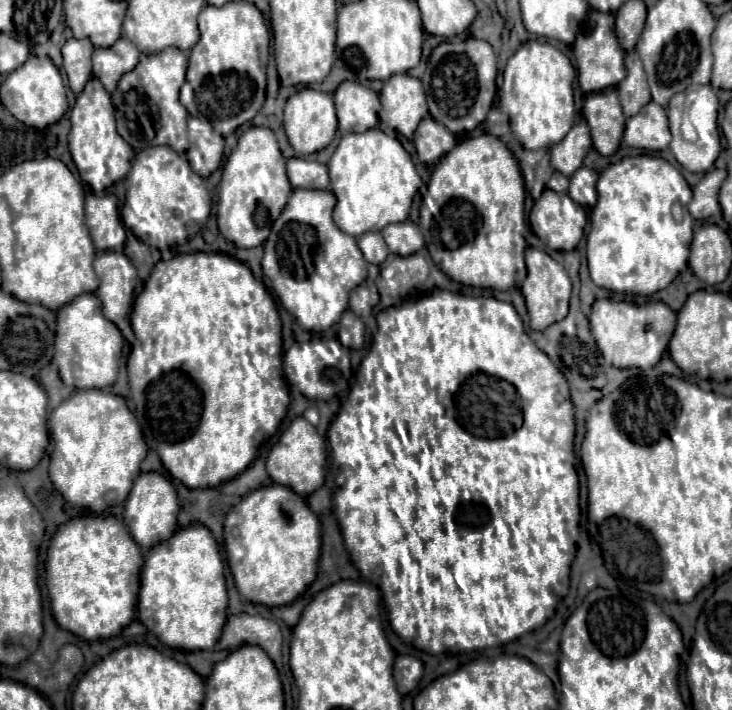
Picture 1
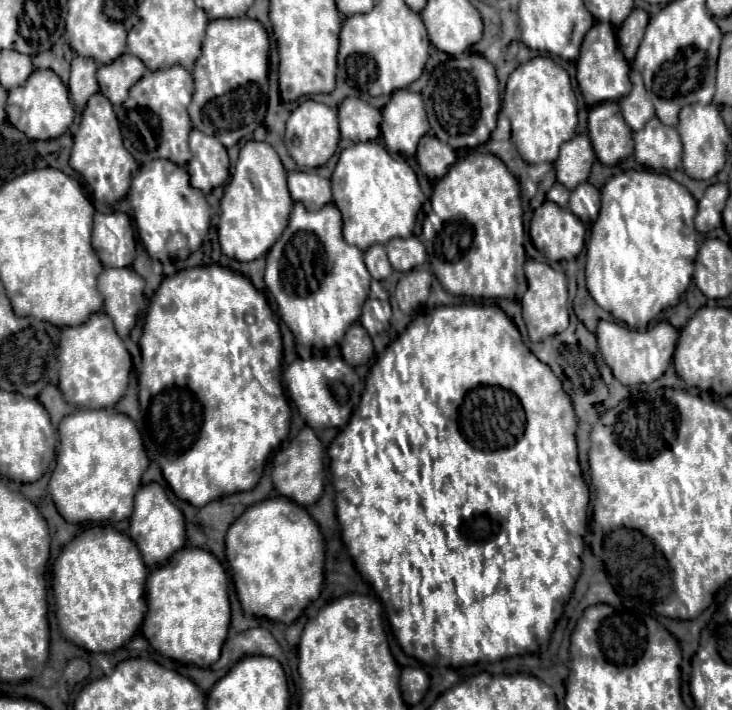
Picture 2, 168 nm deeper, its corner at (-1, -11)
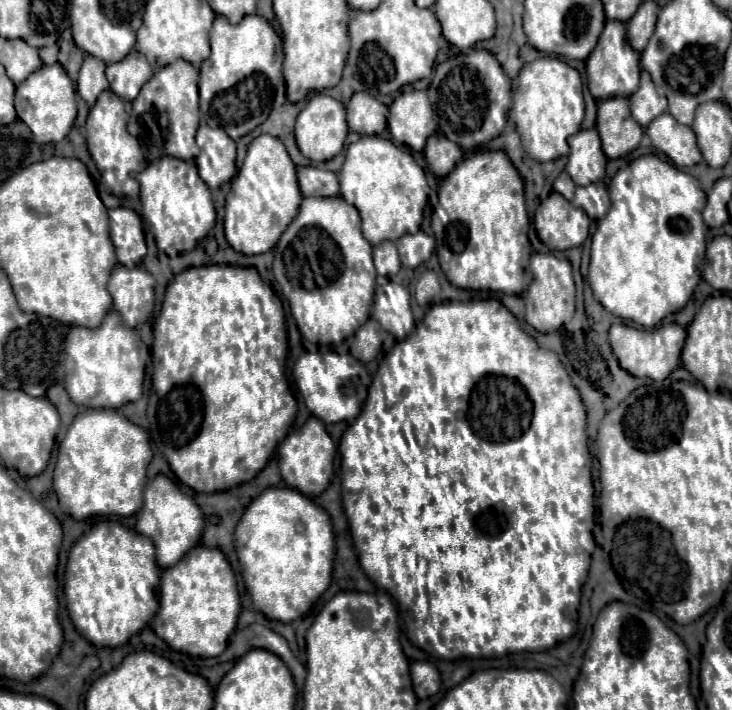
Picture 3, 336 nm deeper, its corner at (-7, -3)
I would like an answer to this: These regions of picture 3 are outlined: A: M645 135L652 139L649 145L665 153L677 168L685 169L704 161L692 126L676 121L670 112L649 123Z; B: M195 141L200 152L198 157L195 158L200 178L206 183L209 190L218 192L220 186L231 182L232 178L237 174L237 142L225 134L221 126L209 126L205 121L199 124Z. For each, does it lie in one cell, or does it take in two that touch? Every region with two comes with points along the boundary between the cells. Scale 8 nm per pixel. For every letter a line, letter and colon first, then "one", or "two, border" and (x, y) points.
A: one
B: one

